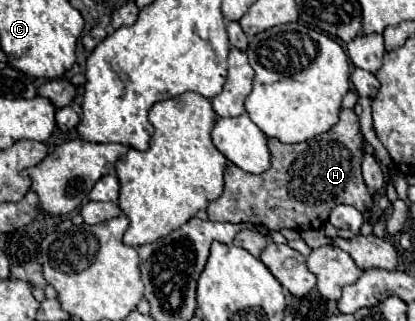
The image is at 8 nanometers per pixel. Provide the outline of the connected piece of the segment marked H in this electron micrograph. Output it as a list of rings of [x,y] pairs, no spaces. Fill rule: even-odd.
[[[343,109],[339,121],[311,141],[285,145],[277,139],[269,139],[271,167],[261,175],[227,167],[225,189],[219,199],[211,201],[207,215],[211,221],[219,223],[253,223],[263,225],[269,231],[305,231],[321,229],[335,205],[345,203],[365,211],[373,205],[373,195],[361,175],[361,141],[359,119],[351,109]]]

